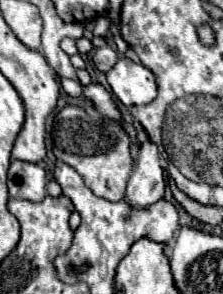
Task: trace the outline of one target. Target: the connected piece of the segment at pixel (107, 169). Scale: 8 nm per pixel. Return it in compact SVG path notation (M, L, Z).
M67 105L57 113L53 131L53 153L59 161L77 169L85 185L107 201L123 201L129 175L133 171L131 137L117 121L93 117L83 107Z

